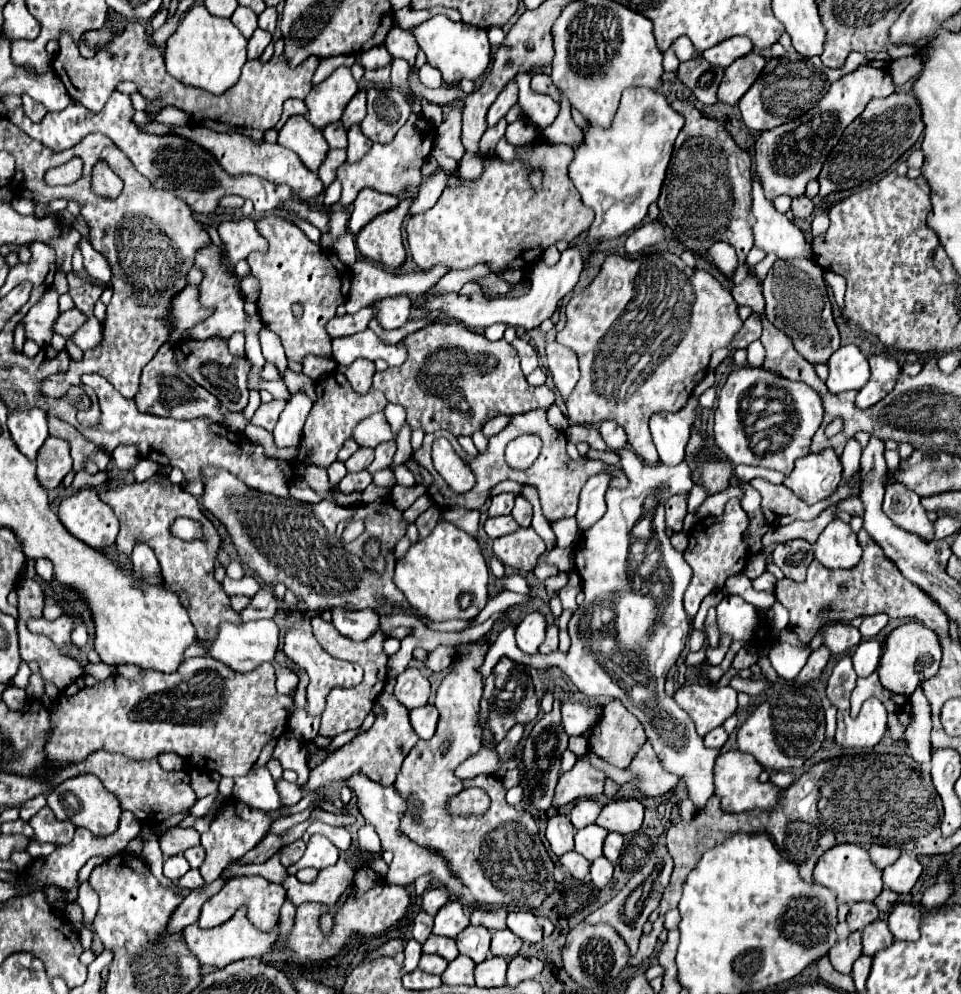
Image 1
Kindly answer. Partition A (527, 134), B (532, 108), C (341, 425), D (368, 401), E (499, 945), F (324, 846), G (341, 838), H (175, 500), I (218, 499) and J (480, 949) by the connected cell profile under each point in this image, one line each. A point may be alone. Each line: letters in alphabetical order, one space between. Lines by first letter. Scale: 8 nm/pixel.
A
B
C D
E
F
G
H
I
J

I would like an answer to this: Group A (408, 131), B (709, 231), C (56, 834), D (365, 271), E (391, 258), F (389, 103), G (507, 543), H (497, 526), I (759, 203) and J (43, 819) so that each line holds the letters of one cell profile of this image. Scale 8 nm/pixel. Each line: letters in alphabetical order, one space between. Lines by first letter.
A
B
C J
D
E
F
G
H
I

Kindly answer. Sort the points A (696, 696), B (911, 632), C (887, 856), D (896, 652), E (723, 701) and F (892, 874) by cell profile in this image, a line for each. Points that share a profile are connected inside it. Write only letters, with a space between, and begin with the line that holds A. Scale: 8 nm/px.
A E
B D
C
F

